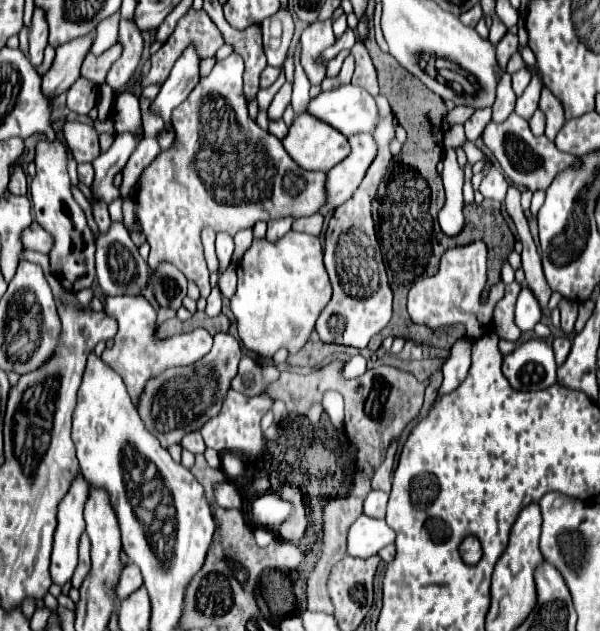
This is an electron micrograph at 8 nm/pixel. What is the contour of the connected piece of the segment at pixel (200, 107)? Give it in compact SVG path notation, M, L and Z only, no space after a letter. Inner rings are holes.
M235 52L229 58L219 60L211 74L199 80L187 100L175 108L171 122L179 148L171 146L171 150L161 152L151 166L143 170L141 190L137 196L137 216L151 246L151 272L155 272L163 262L169 262L181 270L187 280L199 286L201 298L207 298L211 282L201 242L201 228L213 226L215 232L225 230L235 234L241 228L253 226L257 220L267 222L283 216L311 216L319 212L327 198L327 174L299 168L287 150L283 150L281 140L263 132L249 118L243 96L243 60ZM201 124L203 178L197 168Z

